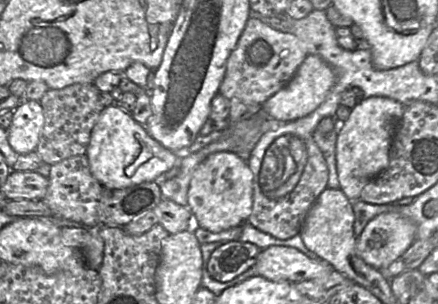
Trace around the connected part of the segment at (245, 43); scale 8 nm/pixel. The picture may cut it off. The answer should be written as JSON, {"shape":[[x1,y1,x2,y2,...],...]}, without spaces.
{"shape":[[250,17,227,60,219,93,230,101,262,105,292,79,306,56,298,37,273,29,259,19]]}

